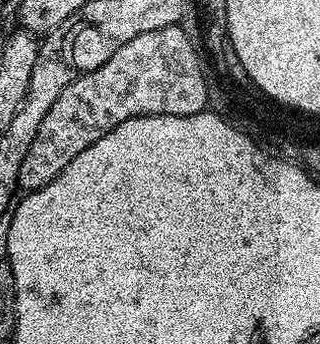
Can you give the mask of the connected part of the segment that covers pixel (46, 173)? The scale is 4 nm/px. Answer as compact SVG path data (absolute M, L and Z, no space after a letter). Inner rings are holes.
M172 26L161 30L149 30L147 34L137 34L131 42L125 42L121 50L109 58L109 62L102 64L97 70L86 72L83 76L77 77L49 106L49 114L41 122L33 142L25 154L19 167L18 187L23 190L34 190L45 186L69 161L81 150L85 150L97 138L109 134L121 122L125 122L134 116L188 116L204 111L207 105L207 84L208 77L203 77L203 68L199 65L199 56L187 37L183 26Z

